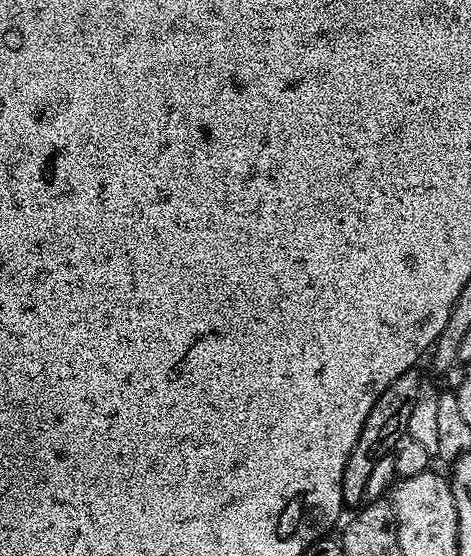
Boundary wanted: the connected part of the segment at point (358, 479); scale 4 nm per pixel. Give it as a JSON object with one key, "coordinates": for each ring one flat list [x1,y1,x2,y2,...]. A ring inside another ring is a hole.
{"coordinates":[[417,368,404,371,400,379,392,379,388,387,384,387,384,395,372,403,372,411,360,431,360,439,356,439,356,447,352,447,352,455,348,455,348,463,344,463,344,479,342,480,342,504,343,506,358,507,367,500,365,487,375,464,380,458,391,452,392,446,403,436,408,415,412,407,416,407,416,399,421,391,424,378,418,374]]}

